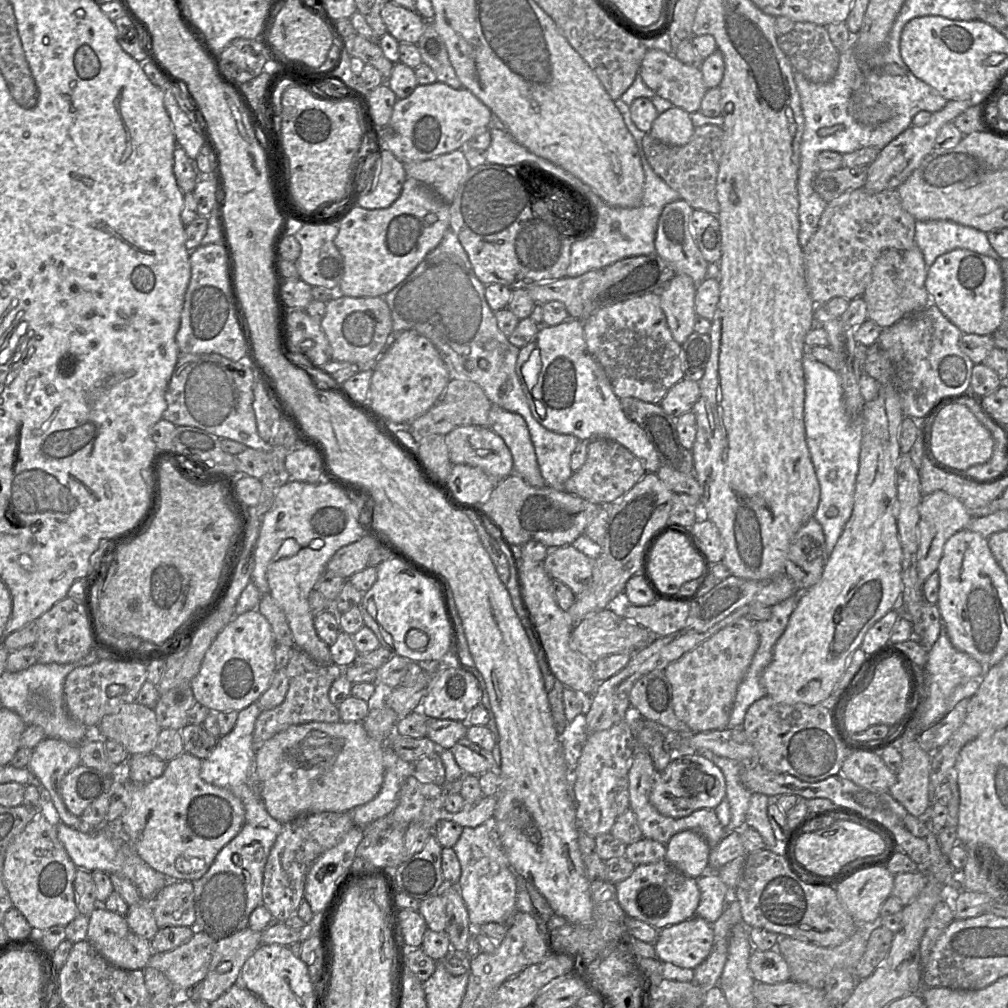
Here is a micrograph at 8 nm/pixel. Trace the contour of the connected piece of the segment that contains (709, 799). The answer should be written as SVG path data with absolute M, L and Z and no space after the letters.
M701 754L676 756L656 775L650 793L650 802L662 815L682 818L699 809L716 808L726 795L726 782L722 771Z

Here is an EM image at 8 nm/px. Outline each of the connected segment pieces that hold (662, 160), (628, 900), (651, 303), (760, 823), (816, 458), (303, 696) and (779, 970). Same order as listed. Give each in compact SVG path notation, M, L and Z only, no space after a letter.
M716 125L694 128L690 141L683 146L672 146L653 138L646 133L642 147L653 171L693 209L703 210L718 216L720 211L716 193L719 164L723 152L724 131Z
M666 860L635 866L632 874L616 887L618 901L625 913L657 930L693 917L700 902L696 879L683 874Z
M659 293L605 307L583 322L590 354L604 369L620 399L632 397L660 404L669 389L684 379L681 345L672 337L661 308Z
M752 793L745 817L745 826L756 830L769 849L784 857L784 843L779 843L775 836L767 815L768 805L772 801L761 793Z
M807 349L802 358L802 365L805 380L804 425L806 443L820 486L820 500L813 517L822 527L826 549L830 554L850 519L854 507L854 491L859 470L863 432L863 412L859 419L851 419L848 416L843 403L843 388L839 374L812 357Z
M292 647L290 659L285 669L289 681L285 699L273 709L262 710L257 717L253 731L254 750L292 725L308 722L335 723L340 721L337 706L330 701L328 692L333 681L343 673L342 667L333 662L320 664L304 651Z
M753 949L749 968L754 979L765 984L782 983L791 979L788 964L776 949L766 951Z

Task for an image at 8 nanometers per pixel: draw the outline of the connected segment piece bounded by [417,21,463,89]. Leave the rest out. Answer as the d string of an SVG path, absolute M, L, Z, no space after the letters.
M426 21L426 29L417 43L422 63L435 73L437 80L454 89L463 88L449 60L445 43L436 31L432 21Z

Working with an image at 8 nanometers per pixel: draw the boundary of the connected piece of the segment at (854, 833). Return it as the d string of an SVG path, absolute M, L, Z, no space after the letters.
M841 819L826 828L808 832L798 838L794 846L795 859L810 871L819 875L832 875L845 863L861 857L879 856L888 849L885 837L860 822Z

